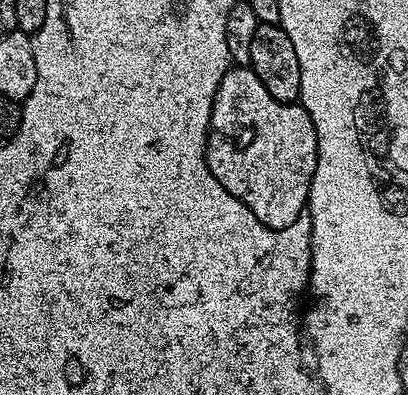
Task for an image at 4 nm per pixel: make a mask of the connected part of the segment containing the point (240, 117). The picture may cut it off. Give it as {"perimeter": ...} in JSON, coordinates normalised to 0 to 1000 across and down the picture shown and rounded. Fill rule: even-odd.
{"perimeter":[[[596,162],[578,165],[551,182],[551,192],[532,223],[532,243],[522,253],[517,322],[507,327],[507,413],[522,435],[522,446],[532,446],[532,456],[542,456],[542,466],[559,486],[571,496],[581,496],[581,506],[598,511],[625,539],[625,554],[632,562],[650,567],[664,582],[708,577],[708,567],[718,567],[730,552],[745,549],[752,532],[752,499],[762,473],[762,448],[777,425],[777,334],[767,324],[767,304],[757,304],[757,284],[748,284],[743,268],[718,258],[669,253],[669,243],[659,243],[659,223],[650,223],[650,213],[640,213],[640,203],[627,192],[623,177]]]}

